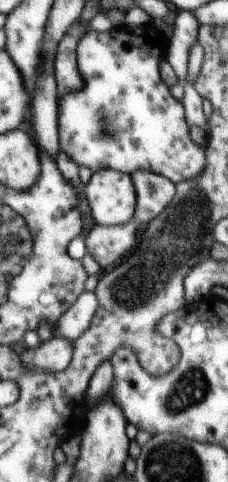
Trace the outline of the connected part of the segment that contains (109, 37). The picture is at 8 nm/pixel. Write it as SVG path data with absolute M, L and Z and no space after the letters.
M124 24L103 33L88 30L82 40L78 42L76 60L78 72L80 72L80 78L82 78L82 86L78 90L74 90L74 92L70 92L70 94L58 99L58 126L60 150L64 154L68 154L68 158L74 160L79 167L90 168L94 173L104 169L117 170L122 174L128 174L128 176L131 176L132 172L136 172L136 170L148 170L148 172L164 176L174 184L182 183L184 180L194 180L194 178L202 174L202 170L206 168L205 148L198 146L190 138L184 107L181 101L174 98L174 95L170 92L170 87L162 82L162 76L160 76L160 62L166 57L169 39L169 33L166 33L163 37L160 30L153 28L151 24L149 26Z

